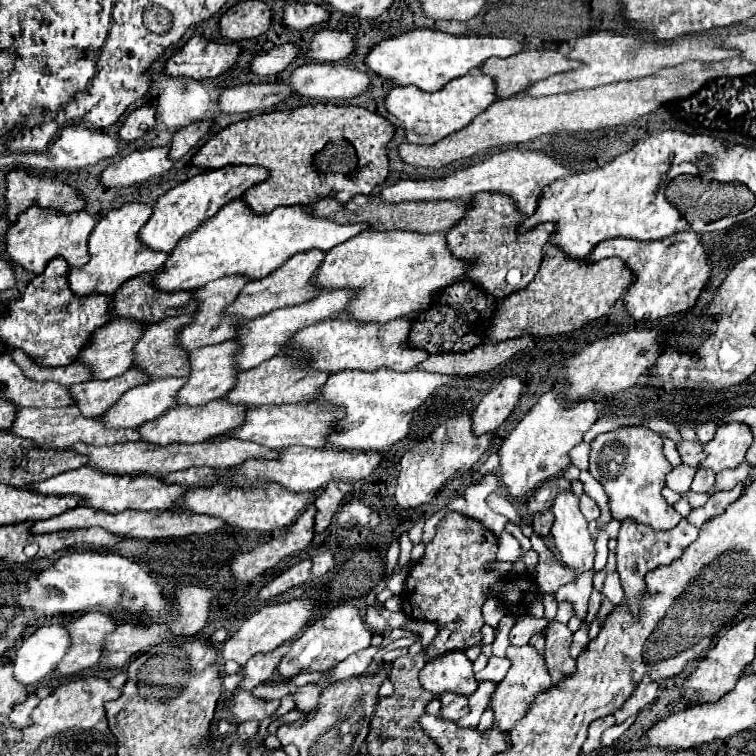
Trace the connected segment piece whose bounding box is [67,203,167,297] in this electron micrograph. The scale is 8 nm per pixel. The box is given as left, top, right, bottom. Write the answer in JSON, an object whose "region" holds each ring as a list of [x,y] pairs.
{"region":[[[127,203],[119,209],[109,211],[93,229],[89,237],[89,263],[77,269],[71,269],[67,275],[69,287],[75,295],[87,297],[87,295],[113,295],[121,283],[125,283],[131,277],[143,275],[143,273],[153,273],[163,267],[167,253],[161,251],[151,251],[145,247],[137,233],[147,223],[151,215],[151,207],[143,203]]]}

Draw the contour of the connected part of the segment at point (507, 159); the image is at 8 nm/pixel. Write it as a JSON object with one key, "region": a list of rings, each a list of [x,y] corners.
{"region":[[[509,149],[501,151],[477,165],[471,165],[467,169],[455,171],[453,175],[447,175],[443,179],[423,179],[423,181],[397,181],[395,185],[389,185],[381,189],[379,199],[389,201],[389,203],[403,203],[403,201],[441,201],[441,199],[467,199],[473,193],[479,191],[493,191],[507,195],[515,199],[515,205],[519,207],[519,213],[523,215],[533,215],[539,195],[543,187],[547,187],[551,181],[567,175],[567,169],[555,159],[551,159],[545,153],[535,153],[535,151],[521,151],[521,149]]]}

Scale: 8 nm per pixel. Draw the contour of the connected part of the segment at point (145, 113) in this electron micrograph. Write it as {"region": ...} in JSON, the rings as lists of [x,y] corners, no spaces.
{"region":[[[137,107],[125,117],[123,127],[119,129],[119,139],[123,141],[135,141],[145,131],[149,131],[155,125],[155,111],[151,107]]]}

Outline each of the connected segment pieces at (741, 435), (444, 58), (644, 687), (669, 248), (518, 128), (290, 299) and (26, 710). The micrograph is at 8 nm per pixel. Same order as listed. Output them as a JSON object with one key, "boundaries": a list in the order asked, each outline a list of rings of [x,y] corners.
{"boundaries":[[[[727,423],[717,427],[715,437],[705,443],[707,457],[699,463],[699,469],[711,469],[715,473],[723,469],[735,469],[741,461],[745,461],[745,453],[753,443],[753,435],[743,423]]],[[[413,29],[375,43],[363,61],[369,71],[395,85],[415,85],[421,91],[439,91],[451,79],[467,75],[469,69],[481,67],[489,57],[509,57],[513,53],[519,53],[521,49],[521,41],[507,37],[449,35],[435,29]]],[[[643,679],[637,687],[637,691],[625,701],[625,705],[615,713],[615,723],[621,725],[627,717],[639,713],[643,707],[651,705],[653,699],[657,697],[657,689],[659,689],[659,683],[651,681],[651,679]]],[[[683,231],[669,235],[667,239],[659,239],[659,243],[639,243],[635,239],[607,239],[607,243],[599,243],[595,251],[587,257],[587,261],[601,261],[607,257],[619,257],[633,273],[633,283],[623,293],[623,307],[635,321],[657,321],[667,315],[677,315],[695,305],[701,289],[711,277],[711,269],[705,257],[705,249],[701,247],[699,235],[695,231]]],[[[733,57],[729,61],[717,61],[717,63],[701,63],[701,65],[685,63],[677,67],[667,67],[643,79],[613,83],[607,87],[571,91],[563,95],[549,95],[549,97],[515,95],[509,99],[497,99],[495,103],[491,103],[491,107],[487,107],[487,111],[483,111],[483,115],[477,115],[463,131],[457,131],[455,135],[447,135],[447,139],[441,139],[431,147],[401,143],[397,153],[405,163],[411,163],[411,165],[441,167],[451,161],[471,157],[483,149],[525,143],[543,133],[557,133],[557,131],[575,133],[575,131],[595,131],[595,129],[625,125],[641,115],[657,111],[663,103],[671,99],[693,95],[693,89],[699,91],[705,83],[709,83],[709,79],[737,77],[737,75],[747,75],[751,71],[755,71],[755,63],[749,63],[741,57]]],[[[307,251],[303,255],[295,255],[295,257],[287,259],[287,263],[283,263],[283,267],[279,267],[271,275],[267,275],[267,279],[247,281],[245,287],[237,293],[235,301],[229,303],[229,307],[223,313],[241,317],[241,319],[255,319],[255,317],[275,311],[275,309],[299,305],[299,303],[313,299],[317,293],[311,289],[311,277],[315,275],[319,263],[323,261],[323,255],[325,255],[323,251]]],[[[31,693],[31,695],[27,697],[25,703],[15,705],[13,711],[11,711],[11,715],[9,715],[11,725],[15,725],[15,729],[23,729],[23,727],[27,727],[27,725],[31,723],[31,711],[37,707],[37,703],[39,703],[37,695]]]]}

